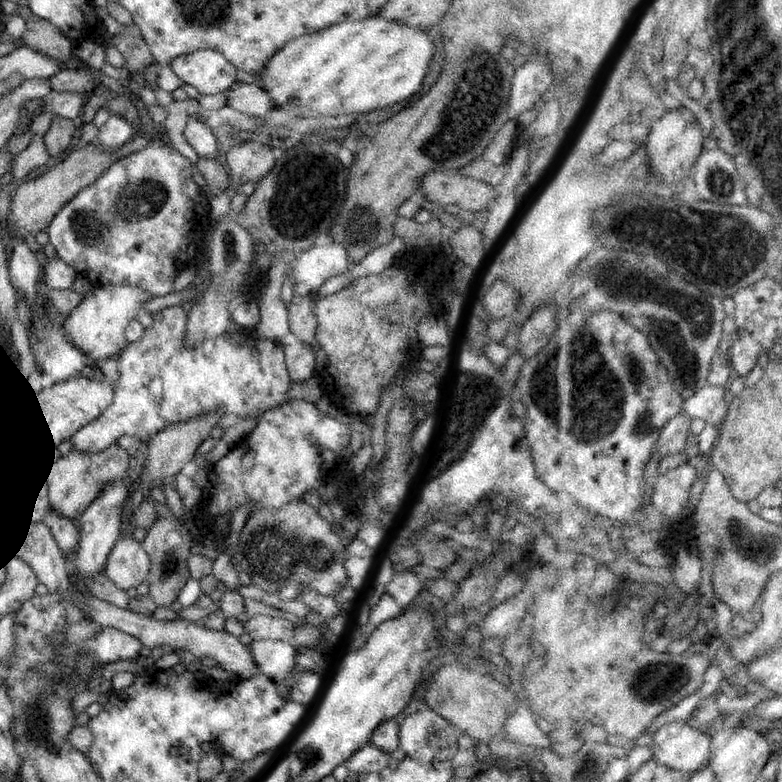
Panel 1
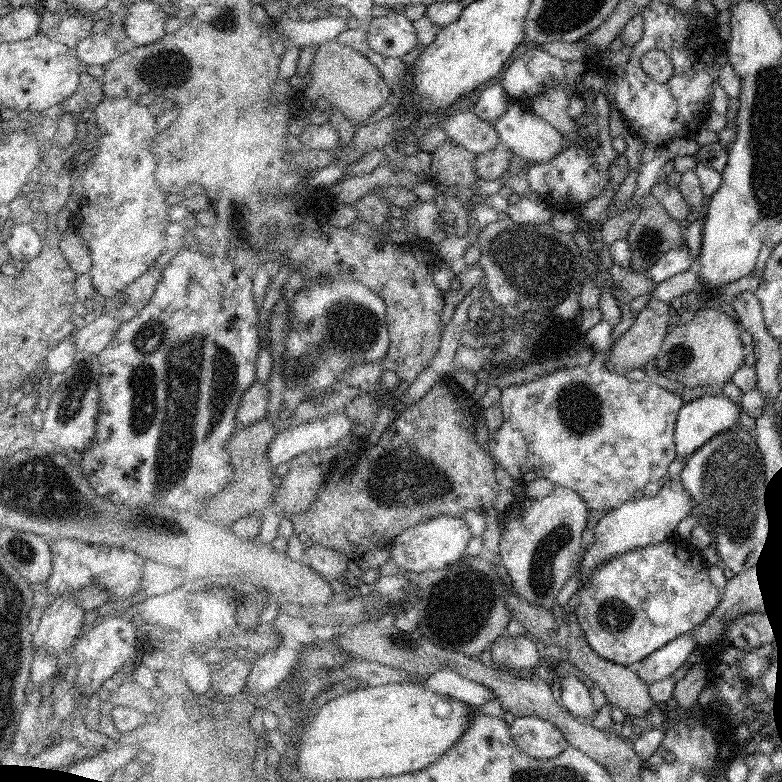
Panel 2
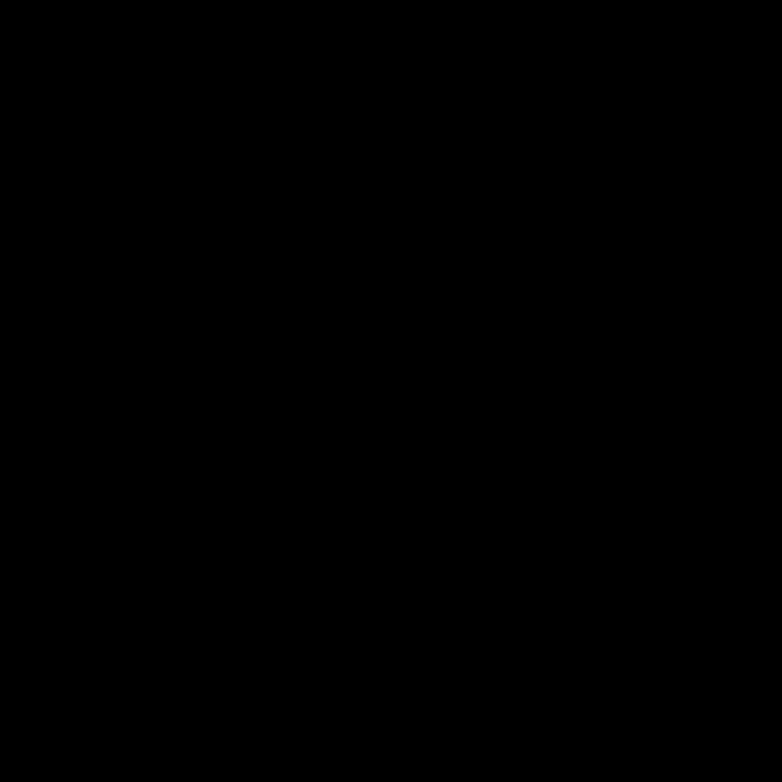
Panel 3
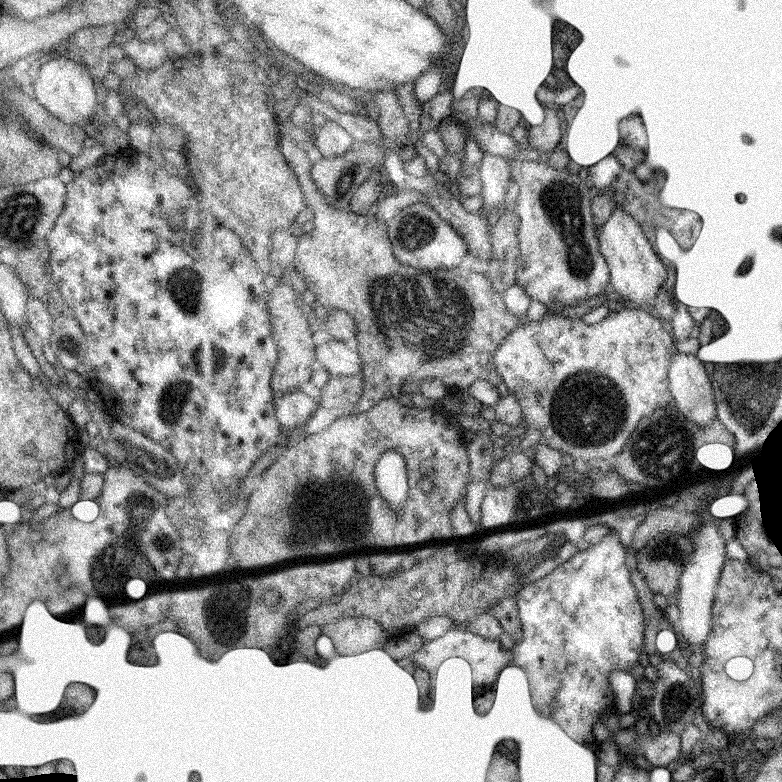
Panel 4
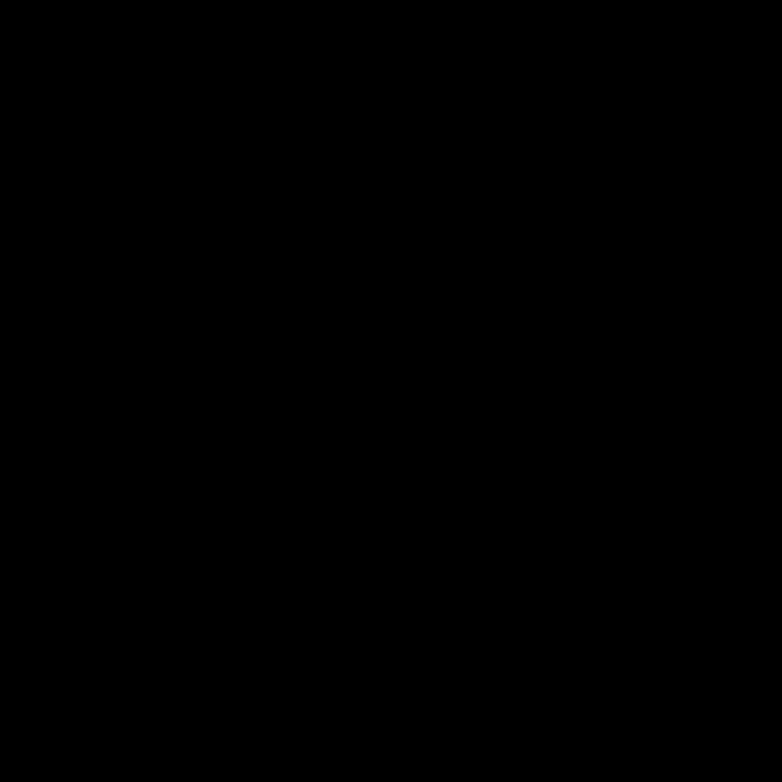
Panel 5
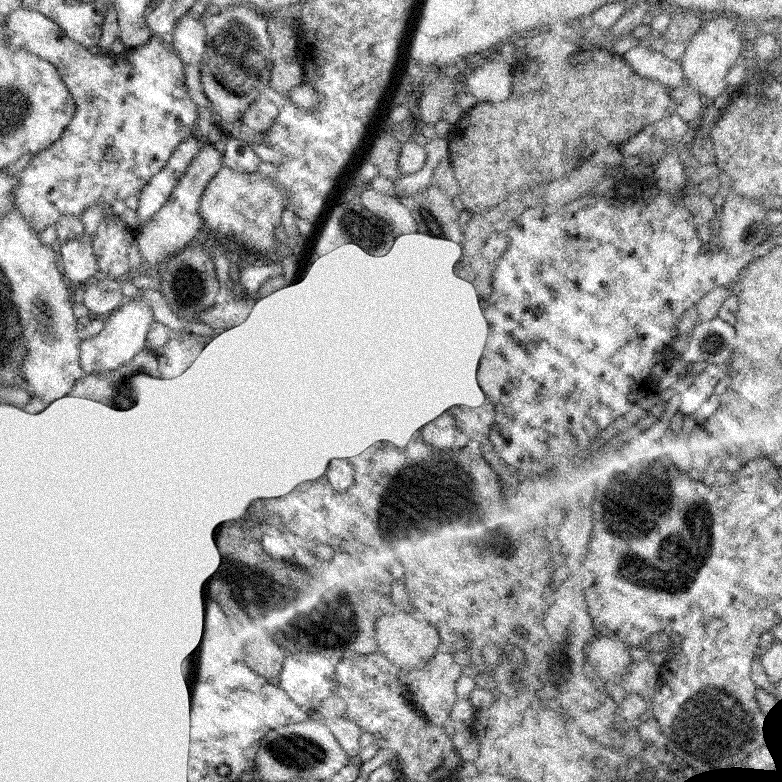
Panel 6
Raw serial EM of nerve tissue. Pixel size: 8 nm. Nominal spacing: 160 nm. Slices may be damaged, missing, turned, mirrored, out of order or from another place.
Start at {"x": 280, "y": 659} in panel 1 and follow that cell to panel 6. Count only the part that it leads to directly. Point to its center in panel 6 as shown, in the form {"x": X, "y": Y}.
{"x": 307, "y": 678}

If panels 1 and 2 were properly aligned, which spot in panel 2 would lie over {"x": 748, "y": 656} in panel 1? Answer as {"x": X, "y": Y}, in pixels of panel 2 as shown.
{"x": 58, "y": 87}

